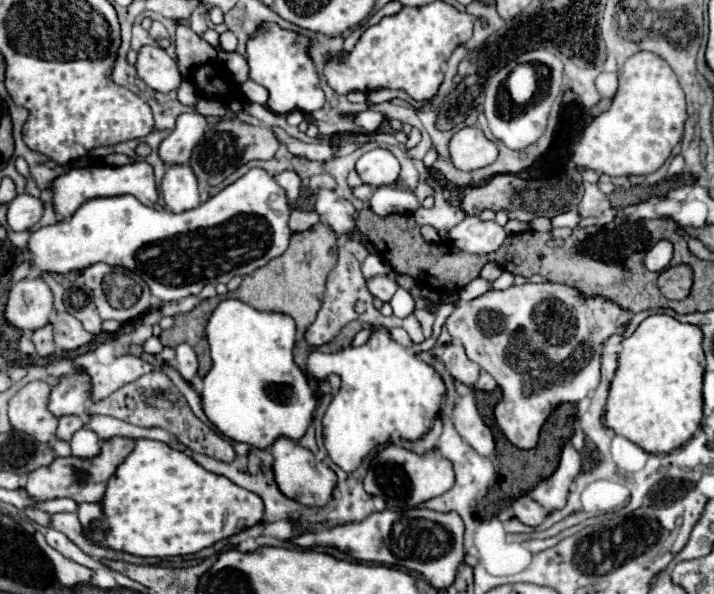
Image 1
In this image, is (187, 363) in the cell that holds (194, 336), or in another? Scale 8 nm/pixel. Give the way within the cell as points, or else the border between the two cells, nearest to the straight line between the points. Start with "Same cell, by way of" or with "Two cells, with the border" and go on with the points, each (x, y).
Two cells, with the border (175, 349), (180, 344), (185, 343), (192, 346), (194, 352), (196, 353), (196, 356), (198, 357), (198, 375)

